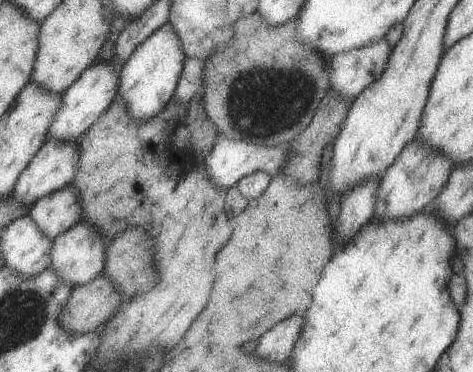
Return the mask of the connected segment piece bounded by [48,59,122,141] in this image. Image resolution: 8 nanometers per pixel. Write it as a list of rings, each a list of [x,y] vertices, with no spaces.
[[[98,61],[89,66],[78,80],[69,86],[62,99],[62,106],[55,114],[49,136],[59,141],[76,141],[98,120],[98,117],[118,98],[119,78],[122,67],[116,61]]]

